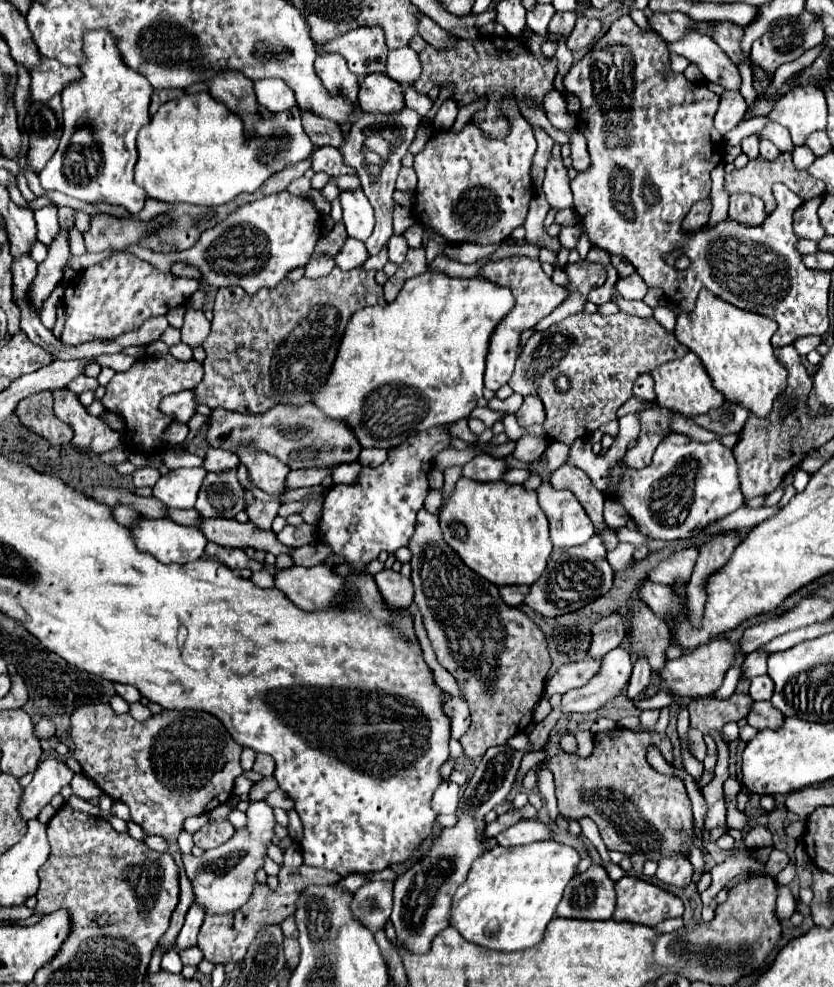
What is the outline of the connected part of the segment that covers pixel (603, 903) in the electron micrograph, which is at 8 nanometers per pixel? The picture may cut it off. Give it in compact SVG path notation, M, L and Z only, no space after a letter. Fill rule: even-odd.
M593 861L585 873L575 875L571 879L557 907L559 917L573 919L611 919L613 911L613 881L597 861Z

